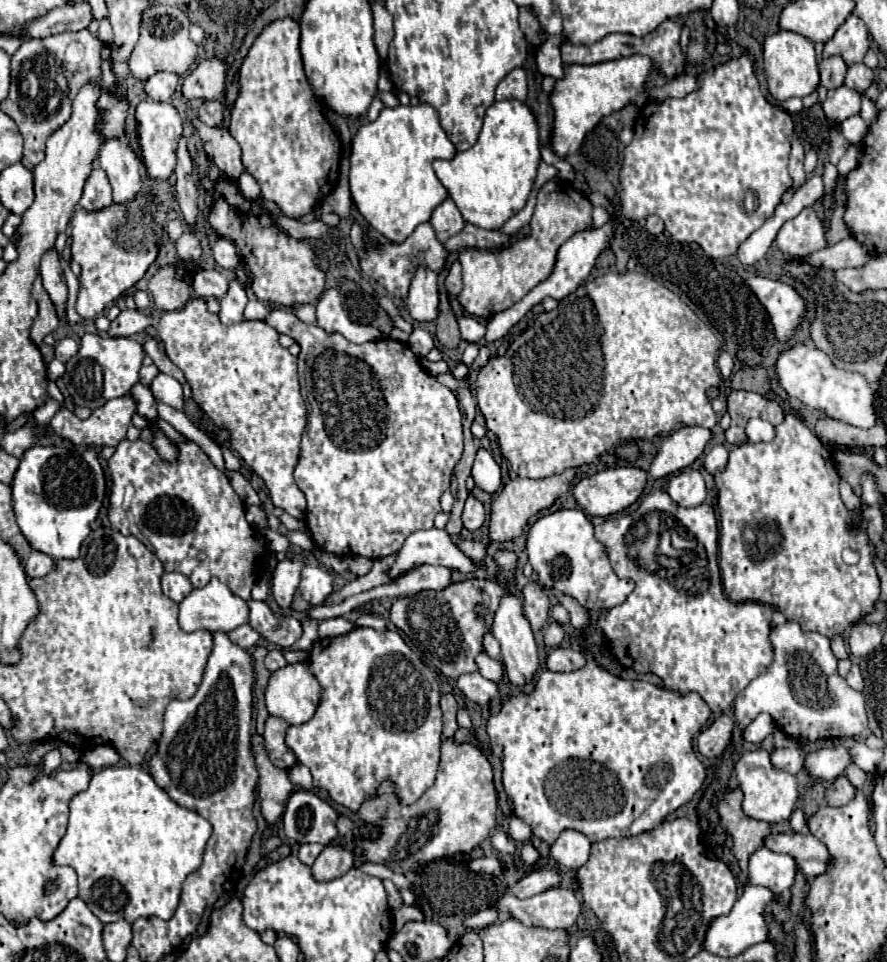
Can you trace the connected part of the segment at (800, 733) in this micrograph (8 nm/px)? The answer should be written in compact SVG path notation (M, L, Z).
M784 623L774 625L770 631L770 643L774 649L774 661L760 677L752 679L746 689L742 689L734 701L734 721L740 729L746 729L750 721L756 719L758 713L768 713L774 723L784 729L788 737L798 743L816 741L816 739L836 739L844 735L860 737L868 729L866 721L866 701L860 691L854 691L836 671L836 657L830 649L830 639L822 633L804 633L800 631L798 623Z

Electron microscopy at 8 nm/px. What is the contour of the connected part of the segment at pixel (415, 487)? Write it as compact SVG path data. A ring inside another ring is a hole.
M274 309L266 317L266 321L278 333L286 333L286 335L294 337L296 343L302 349L300 357L298 357L298 375L300 375L302 393L306 389L308 423L306 423L304 439L302 439L300 461L298 461L298 467L294 469L294 481L306 497L306 503L308 503L306 523L308 523L310 535L316 541L316 545L322 551L334 553L334 555L340 555L340 557L362 555L362 557L368 557L368 559L380 559L380 557L396 553L402 547L402 543L406 541L406 535L410 535L414 531L420 531L420 529L432 529L432 521L434 521L436 513L442 511L440 509L440 495L450 489L450 475L452 475L454 465L458 463L458 459L462 455L462 417L460 417L460 411L458 411L456 395L424 371L424 367L420 365L420 359L410 351L410 347L406 343L400 343L400 341L394 341L394 339L376 339L374 343L356 345L356 343L350 343L344 335L328 333L328 331L322 331L318 325L302 323L290 309Z

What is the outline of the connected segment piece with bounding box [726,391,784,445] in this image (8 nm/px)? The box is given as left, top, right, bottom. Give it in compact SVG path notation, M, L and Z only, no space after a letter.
M732 391L728 395L728 415L730 415L730 427L726 429L726 441L737 445L747 440L745 426L748 419L760 417L764 421L770 421L774 425L782 423L784 411L782 407L758 393L752 391Z

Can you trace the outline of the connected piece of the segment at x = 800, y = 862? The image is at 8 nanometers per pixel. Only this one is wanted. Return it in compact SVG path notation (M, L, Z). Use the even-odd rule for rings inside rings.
M772 833L764 839L764 847L794 855L796 865L806 879L814 879L828 867L826 847L810 833Z

